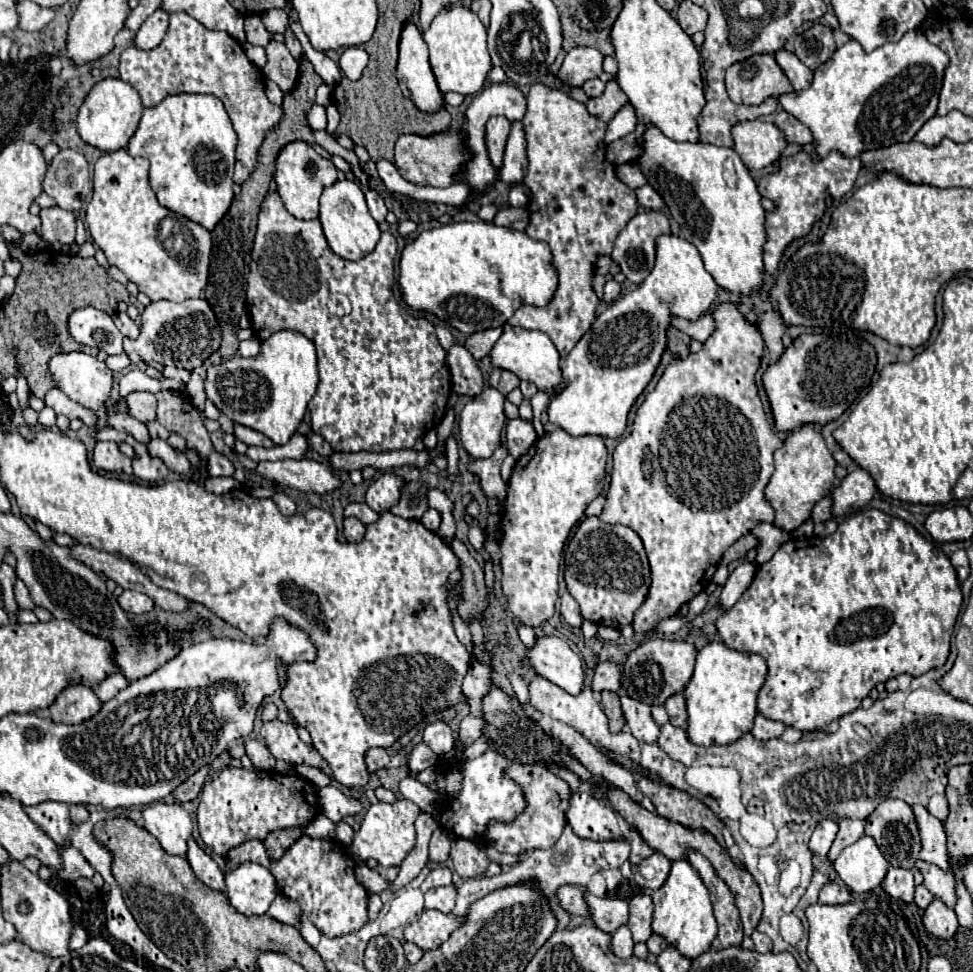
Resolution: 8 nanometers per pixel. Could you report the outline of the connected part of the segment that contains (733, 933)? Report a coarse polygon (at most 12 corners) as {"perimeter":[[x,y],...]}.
{"perimeter":[[695,850],[687,860],[713,902],[719,932],[713,948],[739,946],[739,910],[711,862]]}

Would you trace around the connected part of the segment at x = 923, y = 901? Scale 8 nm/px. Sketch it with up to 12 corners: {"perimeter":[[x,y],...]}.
{"perimeter":[[925,886],[915,888],[915,904],[927,908],[933,894]]}

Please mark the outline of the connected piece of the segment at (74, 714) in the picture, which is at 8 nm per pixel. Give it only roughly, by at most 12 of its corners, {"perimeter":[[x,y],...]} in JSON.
{"perimeter":[[85,686],[57,696],[45,716],[79,724],[95,716],[101,700]]}

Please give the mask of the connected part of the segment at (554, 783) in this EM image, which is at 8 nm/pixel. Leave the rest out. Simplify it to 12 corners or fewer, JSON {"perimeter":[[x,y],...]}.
{"perimeter":[[513,762],[505,776],[527,806],[489,822],[485,842],[507,854],[551,848],[571,790],[549,768]]}

